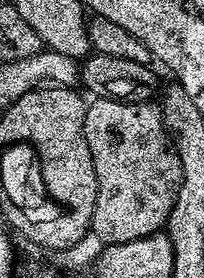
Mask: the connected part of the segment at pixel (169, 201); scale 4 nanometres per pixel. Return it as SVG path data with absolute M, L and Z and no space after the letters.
M97 98L92 102L94 104L90 103L85 110L85 137L97 179L97 205L93 211L92 235L97 235L105 246L154 236L168 225L181 185L179 154L169 141L169 129L165 127L160 107L153 102L108 98Z

